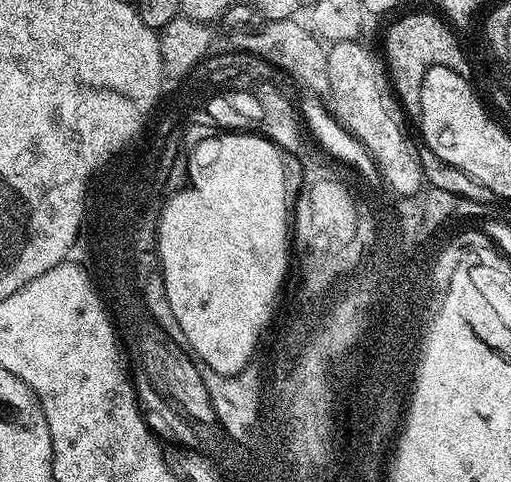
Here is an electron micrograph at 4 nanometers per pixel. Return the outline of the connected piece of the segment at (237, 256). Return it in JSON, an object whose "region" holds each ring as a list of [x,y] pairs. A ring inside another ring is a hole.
{"region":[[[235,131],[215,134],[190,151],[187,181],[194,182],[195,188],[190,190],[180,189],[178,195],[170,199],[170,206],[164,207],[160,211],[158,220],[158,265],[163,273],[163,285],[165,286],[167,301],[173,310],[173,318],[177,318],[177,326],[181,326],[181,334],[185,334],[185,338],[193,350],[200,356],[201,362],[205,362],[217,373],[233,370],[239,364],[243,365],[245,350],[250,350],[251,343],[253,343],[252,330],[255,324],[261,322],[261,318],[264,317],[266,305],[269,303],[269,294],[274,293],[274,283],[279,273],[279,267],[283,262],[284,235],[289,230],[289,195],[285,190],[284,175],[281,174],[282,151],[266,135],[246,136],[243,132]]]}

